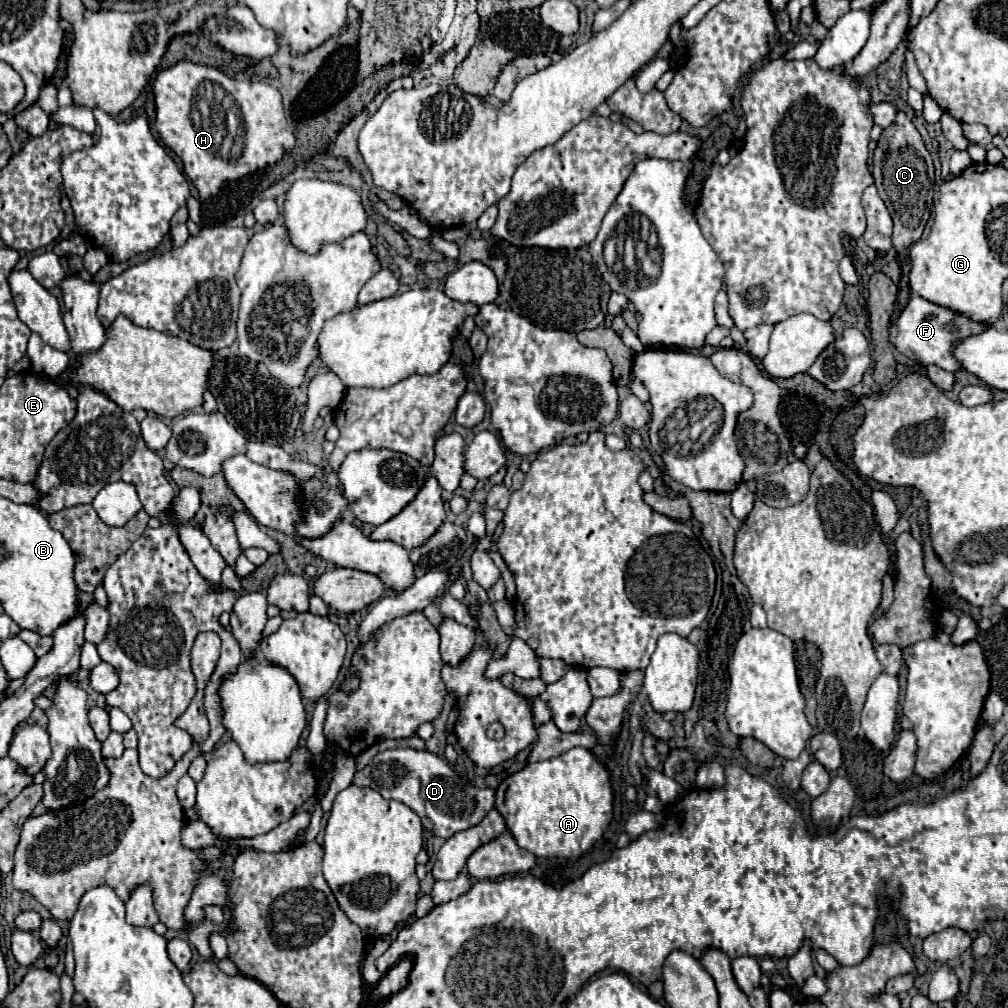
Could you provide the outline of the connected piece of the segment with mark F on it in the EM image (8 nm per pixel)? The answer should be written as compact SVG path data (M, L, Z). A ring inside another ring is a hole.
M912 296L904 312L890 326L890 342L900 354L922 366L936 364L948 372L956 372L960 364L952 360L952 340L960 340L964 336L970 336L972 332L982 332L984 328L988 328L988 324L972 324L972 320L956 316L956 312L948 312L948 308L940 308L936 304L928 304L928 300L920 296Z

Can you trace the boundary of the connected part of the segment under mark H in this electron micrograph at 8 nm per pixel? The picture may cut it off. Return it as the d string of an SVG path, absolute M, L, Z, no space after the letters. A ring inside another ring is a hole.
M178 62L176 66L158 72L154 80L156 94L156 130L162 142L174 150L184 162L184 172L200 190L200 200L214 196L228 180L238 180L258 168L266 168L280 160L286 150L294 148L294 130L286 122L280 92L266 82L240 82L218 68L200 66L194 62Z

